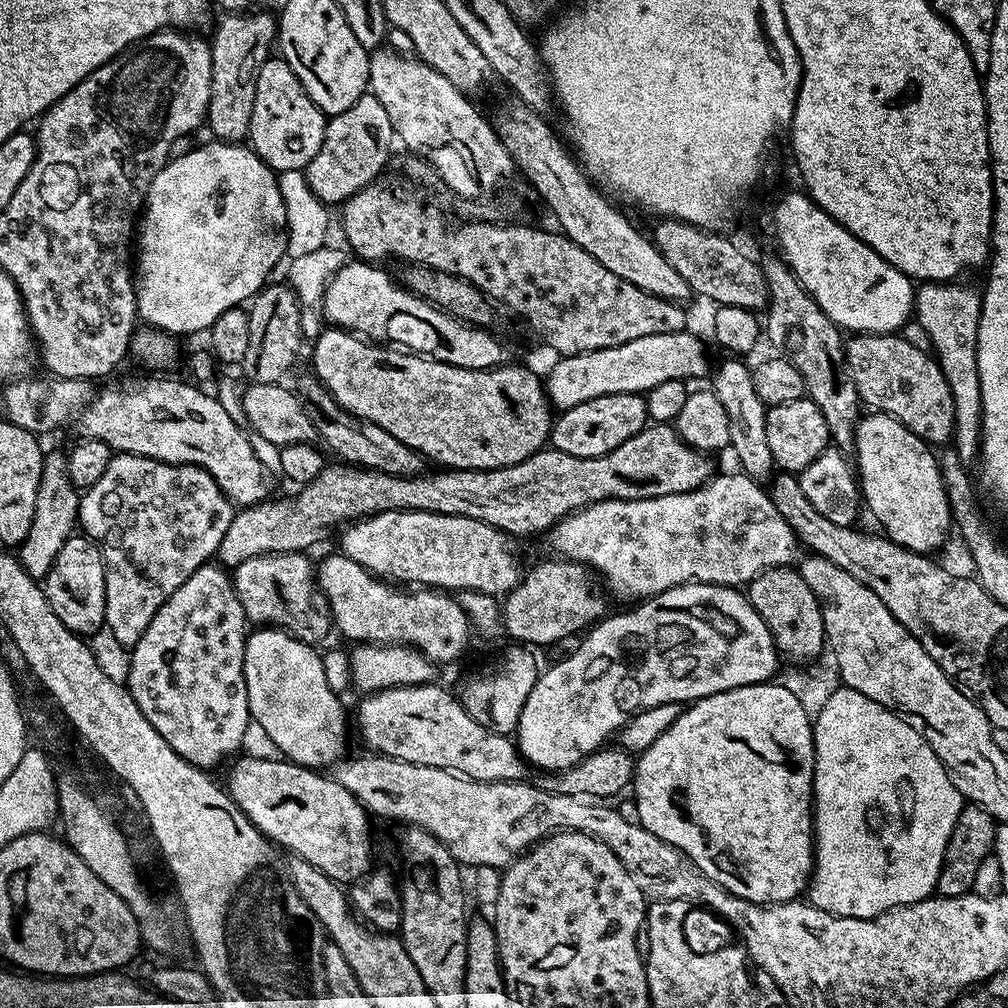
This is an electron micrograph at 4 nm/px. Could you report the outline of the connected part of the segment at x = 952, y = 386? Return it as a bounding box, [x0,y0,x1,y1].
[914,280,982,466]

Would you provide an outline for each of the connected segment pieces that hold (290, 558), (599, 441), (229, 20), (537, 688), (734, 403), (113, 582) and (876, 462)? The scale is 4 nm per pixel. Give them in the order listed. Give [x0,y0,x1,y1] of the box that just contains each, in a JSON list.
[[234,552,330,646],[550,392,648,458],[206,10,278,144],[514,582,778,772],[710,359,774,482],[78,452,234,646],[854,410,953,554]]

